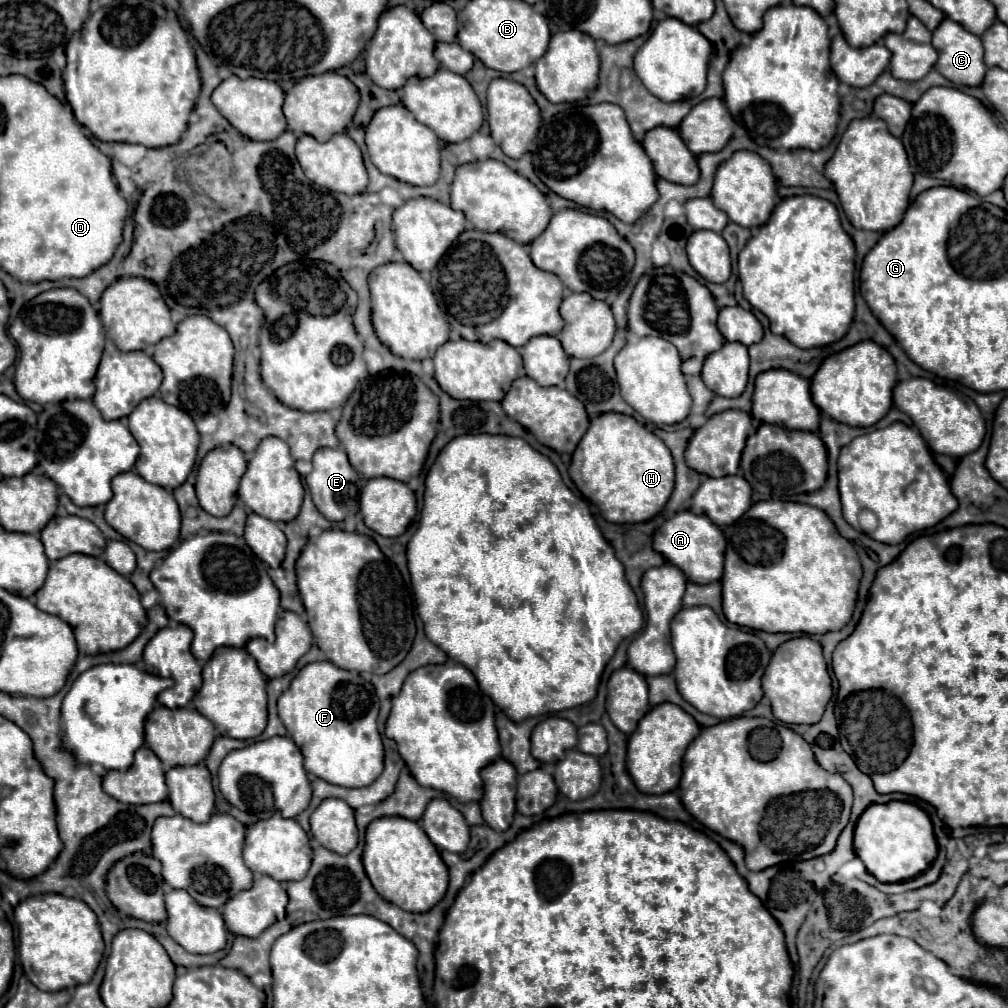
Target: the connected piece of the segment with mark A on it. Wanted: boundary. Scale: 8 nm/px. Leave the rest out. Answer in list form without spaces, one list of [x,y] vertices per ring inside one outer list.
[[[690,510],[674,514],[654,532],[654,550],[662,554],[670,564],[676,564],[684,572],[684,576],[694,584],[710,584],[722,578],[724,548],[726,540],[720,528],[712,524],[706,516],[696,516]]]

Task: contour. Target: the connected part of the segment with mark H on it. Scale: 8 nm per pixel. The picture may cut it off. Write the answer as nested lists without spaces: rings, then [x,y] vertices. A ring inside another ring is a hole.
[[[606,412],[592,418],[590,428],[586,430],[572,454],[568,474],[576,488],[584,494],[584,498],[598,506],[602,518],[614,524],[634,524],[650,520],[664,508],[674,490],[674,460],[666,444],[656,434],[638,424],[632,416],[618,412]]]

